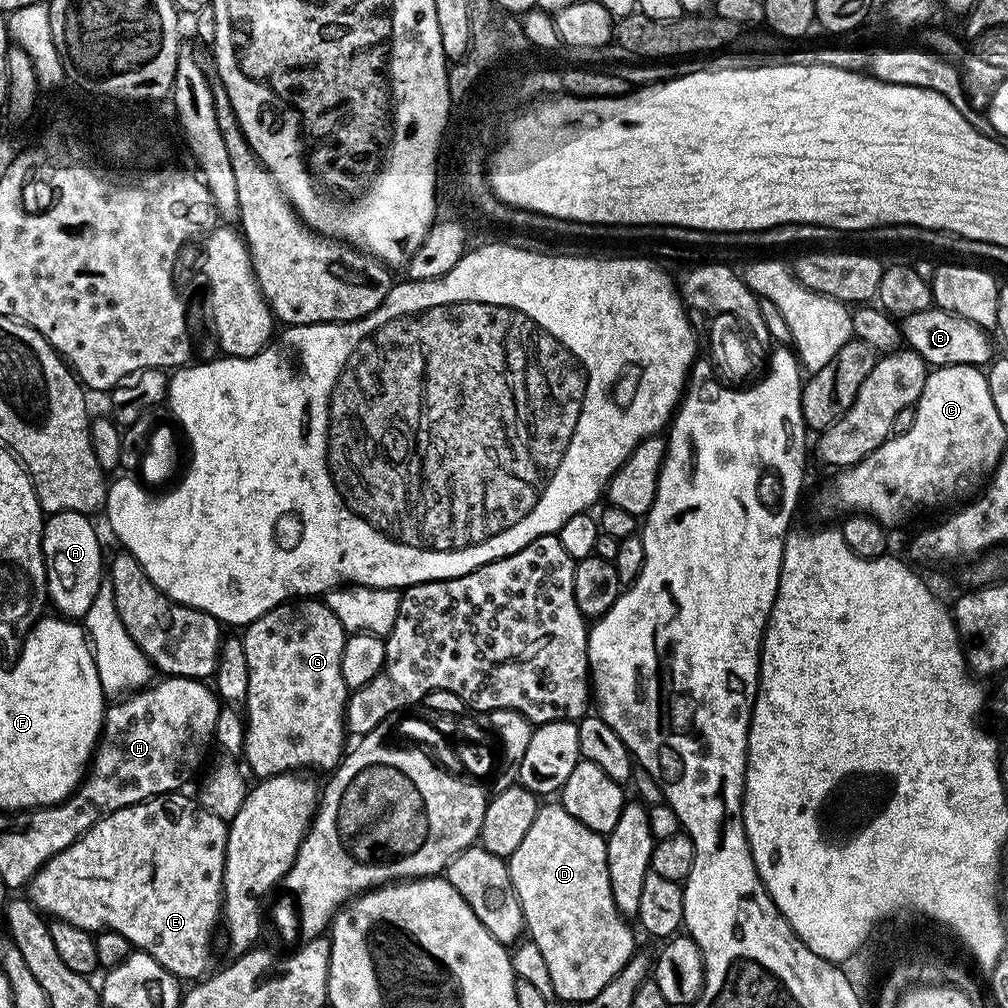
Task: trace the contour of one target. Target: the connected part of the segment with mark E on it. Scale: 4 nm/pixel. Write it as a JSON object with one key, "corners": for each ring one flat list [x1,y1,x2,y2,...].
{"corners":[[180,795,154,796,150,800,144,800,134,806,126,806,122,810,114,810,110,815,102,817,93,828,86,830,86,834,82,834,71,846,62,850,62,854,56,854,50,862,46,862,46,866,37,870,27,885,26,896,37,910,52,920,70,922,70,926,78,926,93,934,105,930,122,934,122,938,129,940,133,949,153,956,171,976,184,982,192,982,209,971,208,963,212,960,212,944,208,941,208,936,215,934,216,923,219,925,222,920,224,859,228,841,228,824,222,818,215,817,214,814,201,807,192,796,190,798]]}

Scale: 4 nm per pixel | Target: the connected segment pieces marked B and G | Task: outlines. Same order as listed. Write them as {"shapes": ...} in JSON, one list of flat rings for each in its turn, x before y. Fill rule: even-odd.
{"shapes":[[[935,306,918,310,918,314,910,314,902,320,903,343,917,352,928,366,987,365,994,356,992,340,988,335,980,325]],[[297,598,289,603,280,604,276,608,270,609,266,614,259,616,253,624,247,625,243,629,242,639,244,642,244,649,246,650,246,666,250,666,250,686,248,687,248,694,245,700,246,710,246,723,244,726,244,751,243,759,248,759,248,766,246,765,247,771,252,771,256,778,263,778,266,776,280,776,284,772,295,772,299,773,301,770,308,770,304,768,328,768,327,770,335,769,336,765,340,763,342,757,345,755,346,747,344,748,344,736,346,737,346,725,344,723,344,712,348,708,348,698,350,695,350,689,346,686,346,682,342,678,342,650,344,649,344,641,346,639,346,633,342,622,338,622,338,618,334,618,334,610,330,610,327,606,327,603,320,598]]]}

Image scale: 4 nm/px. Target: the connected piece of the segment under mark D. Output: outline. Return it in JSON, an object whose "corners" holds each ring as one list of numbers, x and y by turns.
{"corners":[[548,803,552,804,545,808,544,805,537,807,534,822,530,822,530,830,526,830,526,838,522,838,518,850,507,857,510,882,514,886,514,894,518,894,518,902,522,902,527,935,546,958,550,982,554,982,557,997,561,1001,579,1002,594,998,594,994,604,989,628,965,635,953,632,951,636,948,636,936,628,925,631,923,614,906,605,837,582,826,582,822,566,814,559,803]]}

